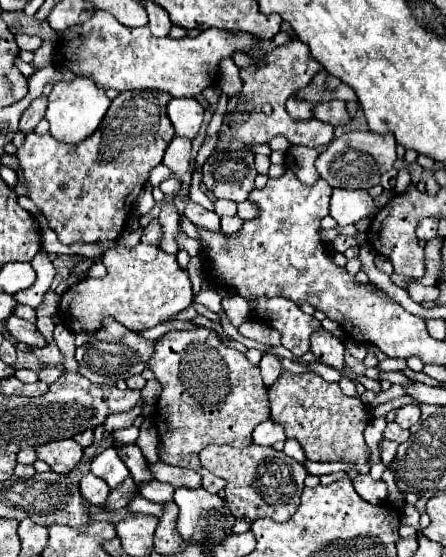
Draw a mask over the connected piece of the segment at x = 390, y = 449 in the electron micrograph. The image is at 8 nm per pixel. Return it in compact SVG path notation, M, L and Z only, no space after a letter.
M382 439L378 443L378 451L380 451L380 457L382 457L384 465L390 465L390 459L394 459L394 455L396 455L396 447L398 447L398 443L388 441L388 439Z

